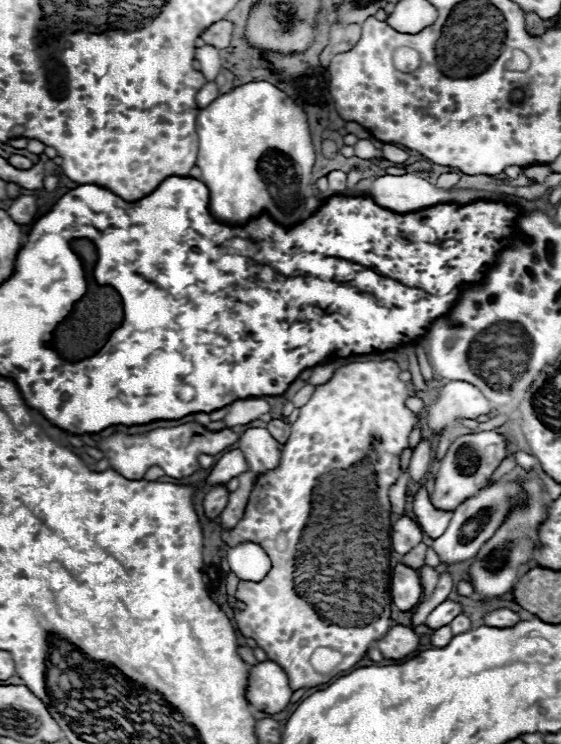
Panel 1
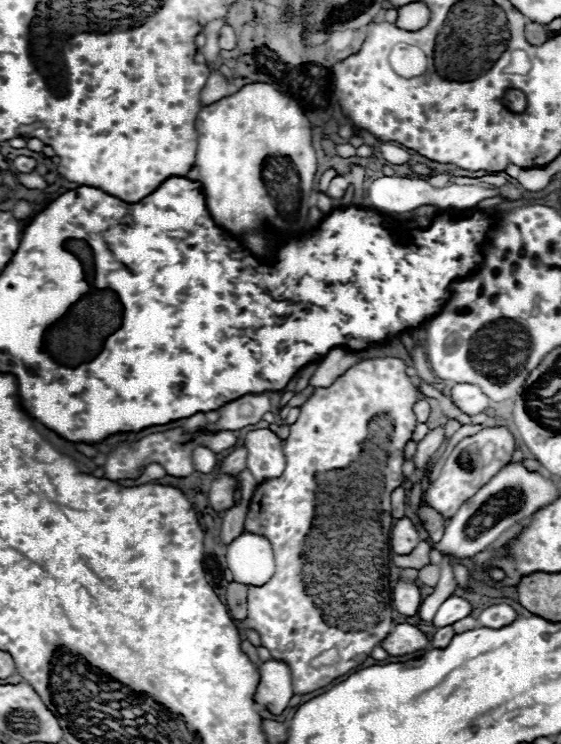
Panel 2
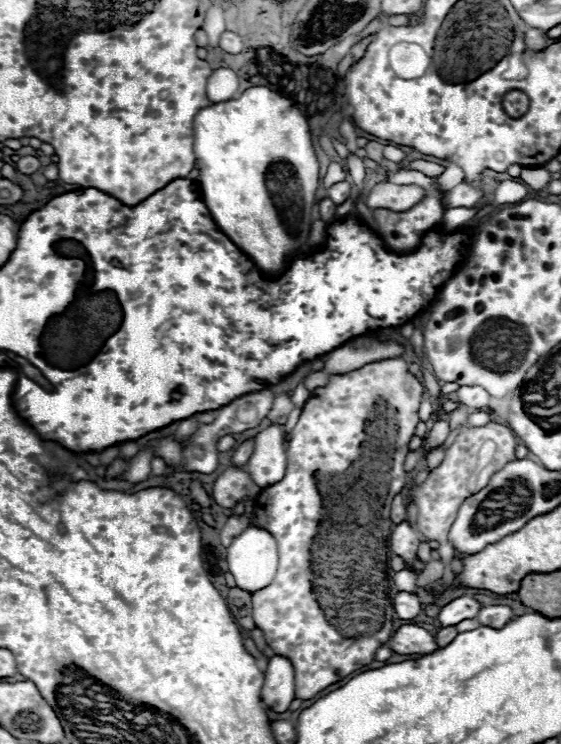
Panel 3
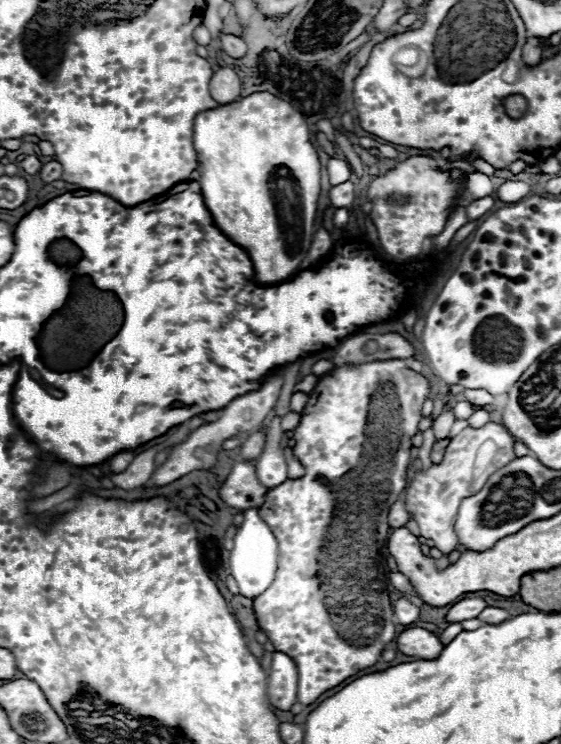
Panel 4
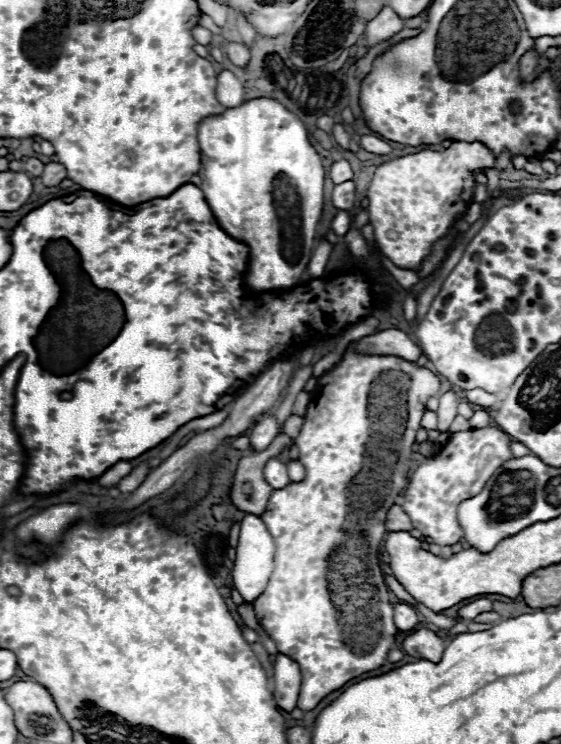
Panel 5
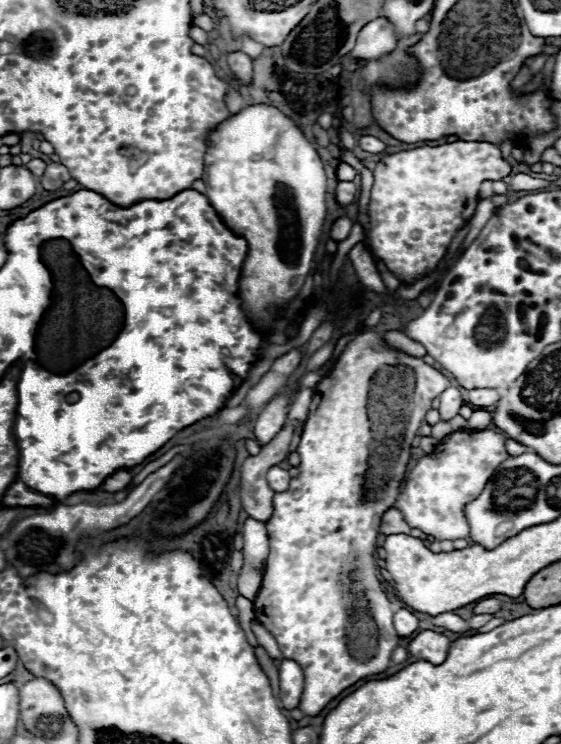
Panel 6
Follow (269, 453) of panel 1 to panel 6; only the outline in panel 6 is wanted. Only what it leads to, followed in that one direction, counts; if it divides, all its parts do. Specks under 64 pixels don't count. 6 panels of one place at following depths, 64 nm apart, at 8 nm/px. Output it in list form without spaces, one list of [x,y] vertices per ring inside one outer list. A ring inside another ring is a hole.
[[[280,466],[270,468],[266,478],[268,478],[268,484],[274,492],[286,492],[288,486],[290,486],[290,474],[288,474],[288,470],[284,470]]]

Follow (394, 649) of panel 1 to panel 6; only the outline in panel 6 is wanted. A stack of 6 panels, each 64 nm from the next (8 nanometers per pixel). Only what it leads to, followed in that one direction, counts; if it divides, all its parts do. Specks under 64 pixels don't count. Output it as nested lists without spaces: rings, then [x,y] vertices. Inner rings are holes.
[[[422,630],[410,640],[408,652],[420,660],[426,660],[426,662],[432,662],[434,666],[438,666],[446,660],[450,644],[452,642],[444,634],[438,634],[432,630]]]

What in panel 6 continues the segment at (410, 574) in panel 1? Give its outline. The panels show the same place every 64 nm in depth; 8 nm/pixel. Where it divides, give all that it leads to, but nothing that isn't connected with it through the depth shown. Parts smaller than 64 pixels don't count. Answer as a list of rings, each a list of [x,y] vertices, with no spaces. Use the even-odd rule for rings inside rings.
[[[400,608],[396,614],[394,614],[394,628],[398,632],[398,636],[406,638],[406,636],[412,636],[416,630],[418,630],[418,616],[414,612],[410,612],[408,608]]]

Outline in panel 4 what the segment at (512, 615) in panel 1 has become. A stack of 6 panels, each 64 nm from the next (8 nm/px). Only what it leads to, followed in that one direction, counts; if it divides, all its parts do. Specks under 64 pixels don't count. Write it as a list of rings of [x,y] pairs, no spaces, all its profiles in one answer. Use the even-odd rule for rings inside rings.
[[[488,606],[486,610],[482,610],[482,614],[478,616],[478,620],[482,620],[484,624],[500,624],[500,622],[504,622],[504,620],[508,620],[510,616],[508,616],[508,612],[506,610],[502,610],[502,608],[492,608],[492,606]]]

